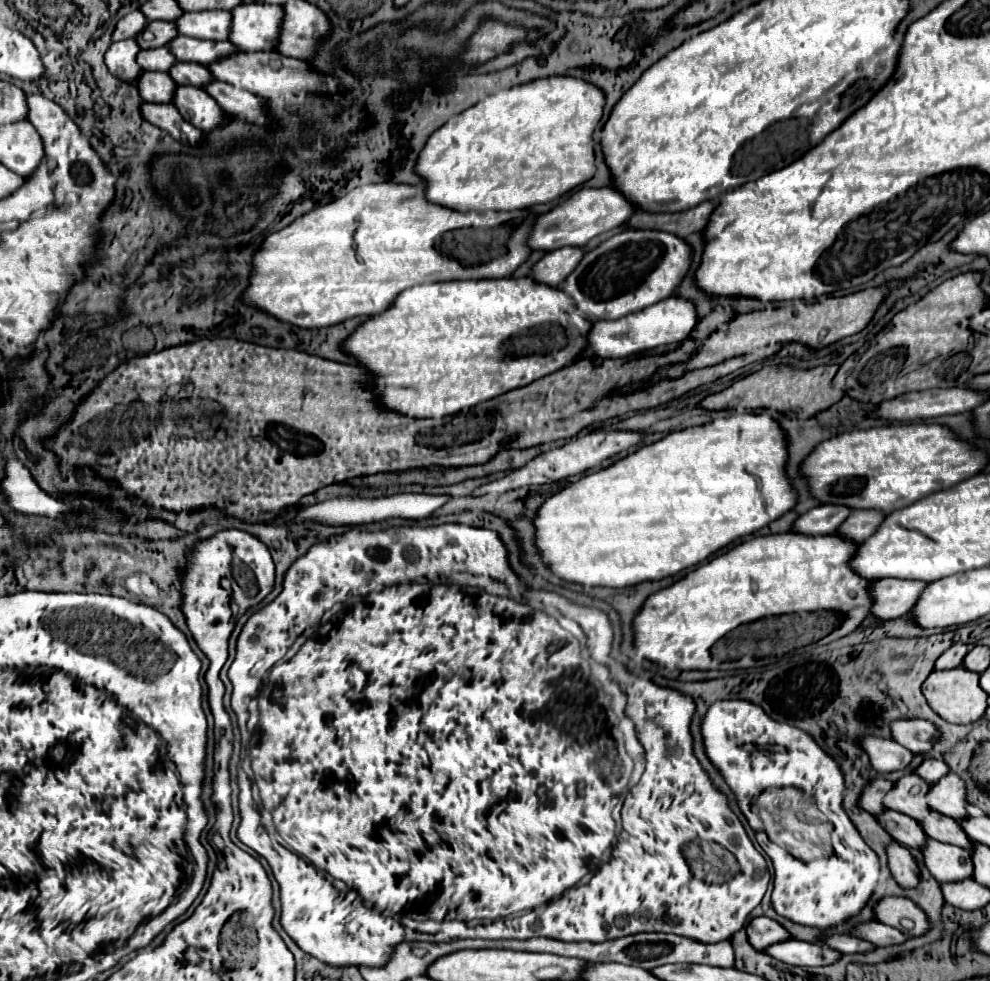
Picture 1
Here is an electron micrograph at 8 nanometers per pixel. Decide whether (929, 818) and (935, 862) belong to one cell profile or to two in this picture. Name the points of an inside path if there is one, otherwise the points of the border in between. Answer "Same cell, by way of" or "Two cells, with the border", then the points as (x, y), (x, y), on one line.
Two cells, with the border (927, 838), (938, 840), (938, 842), (943, 842), (946, 844), (953, 844), (954, 846), (959, 846), (960, 848), (965, 848), (966, 850), (971, 851)

